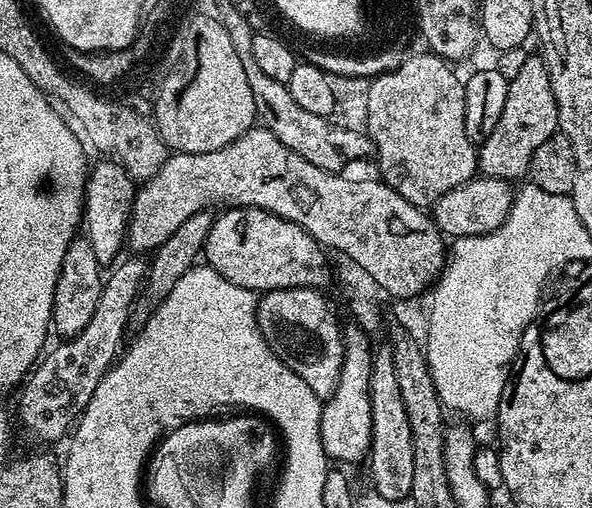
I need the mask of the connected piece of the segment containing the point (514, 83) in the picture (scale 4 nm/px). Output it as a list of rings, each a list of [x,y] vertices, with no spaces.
[[[527,56],[523,60],[523,69],[509,79],[507,104],[503,104],[503,113],[495,132],[480,143],[477,152],[478,171],[486,178],[502,178],[512,183],[513,178],[525,178],[529,173],[529,164],[535,148],[543,144],[559,130],[559,108],[546,59]]]

